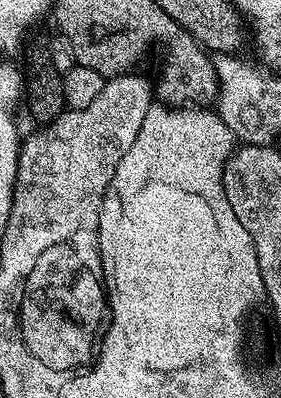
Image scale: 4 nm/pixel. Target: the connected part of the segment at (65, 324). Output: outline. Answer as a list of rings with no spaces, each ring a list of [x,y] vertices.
[[[52,249],[48,251],[36,269],[32,281],[30,295],[26,299],[26,325],[22,327],[21,334],[34,343],[34,351],[42,356],[52,367],[81,368],[81,363],[90,365],[95,362],[100,350],[100,340],[104,334],[104,324],[108,319],[108,283],[96,283],[94,277],[82,267],[82,263],[70,255],[66,249]]]

